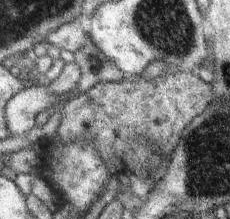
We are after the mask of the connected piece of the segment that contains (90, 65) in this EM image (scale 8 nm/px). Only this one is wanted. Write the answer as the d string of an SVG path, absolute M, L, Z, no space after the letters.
M87 33L87 41L73 52L82 75L77 83L77 93L87 92L100 82L122 82L124 74L96 47Z

